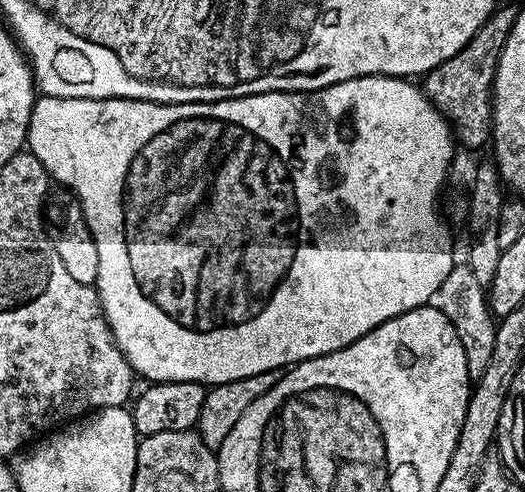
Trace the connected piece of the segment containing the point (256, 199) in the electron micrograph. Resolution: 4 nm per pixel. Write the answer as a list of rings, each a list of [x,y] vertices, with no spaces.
[[[356,77],[356,78],[355,78],[355,79],[347,79],[347,80],[346,80],[346,81],[344,81],[344,82],[343,82],[343,83],[335,83],[335,84],[334,84],[334,85],[328,85],[328,87],[327,87],[327,88],[325,88],[325,89],[322,89],[322,90],[320,90],[320,91],[318,91],[318,92],[315,92],[315,93],[256,93],[256,94],[255,94],[255,95],[251,95],[251,96],[250,96],[250,97],[232,97],[232,98],[231,98],[231,99],[227,99],[227,100],[226,100],[226,101],[196,101],[196,102],[195,102],[195,103],[179,103],[179,104],[178,104],[178,105],[160,105],[160,104],[159,104],[159,102],[157,102],[157,101],[136,101],[136,100],[135,100],[135,99],[67,99],[67,98],[66,98],[66,97],[46,97],[46,96],[44,96],[44,95],[41,95],[41,96],[38,96],[38,98],[37,98],[37,100],[36,100],[36,101],[34,101],[34,103],[33,103],[33,110],[32,110],[32,111],[31,111],[31,119],[30,119],[30,120],[29,120],[29,135],[28,135],[28,138],[27,138],[27,149],[28,149],[28,152],[31,152],[31,153],[33,153],[33,154],[34,154],[34,155],[36,155],[36,156],[37,156],[37,158],[38,158],[38,159],[39,159],[39,163],[43,163],[43,167],[44,167],[44,168],[45,168],[45,169],[46,169],[46,171],[48,171],[48,173],[49,173],[49,176],[50,176],[50,178],[52,178],[52,180],[53,180],[53,181],[54,181],[54,182],[56,182],[56,184],[57,184],[57,185],[58,185],[58,186],[61,186],[61,187],[64,187],[64,188],[66,188],[66,189],[68,189],[68,190],[70,190],[70,191],[71,191],[71,192],[72,192],[72,194],[73,194],[73,196],[74,196],[74,197],[76,197],[76,198],[77,198],[77,202],[79,202],[79,203],[80,203],[80,205],[81,205],[81,210],[82,210],[82,211],[83,211],[83,215],[84,215],[84,216],[85,216],[85,222],[86,222],[86,223],[87,223],[87,227],[88,227],[88,228],[89,228],[89,231],[90,231],[90,233],[91,233],[91,235],[92,235],[92,236],[93,236],[93,239],[94,239],[94,241],[95,241],[95,251],[97,251],[97,252],[98,252],[98,253],[99,253],[99,275],[98,275],[98,276],[97,276],[97,283],[96,283],[96,286],[95,286],[95,288],[96,288],[96,290],[97,290],[97,297],[98,297],[98,298],[99,298],[99,299],[100,299],[100,300],[101,300],[101,306],[102,306],[102,307],[103,307],[103,311],[104,311],[104,312],[105,312],[105,318],[106,318],[106,319],[107,319],[107,323],[108,323],[108,324],[109,324],[109,326],[110,326],[110,327],[111,327],[111,331],[112,331],[112,332],[113,332],[113,337],[114,337],[114,339],[116,339],[116,341],[117,341],[117,346],[119,346],[119,347],[120,347],[120,349],[121,349],[121,350],[122,350],[122,351],[123,351],[123,355],[124,355],[124,356],[125,356],[125,357],[126,357],[126,358],[127,358],[127,359],[128,359],[128,361],[129,361],[129,362],[130,362],[130,363],[131,363],[131,367],[132,367],[132,368],[133,368],[133,371],[134,371],[134,374],[136,374],[136,376],[137,376],[137,377],[138,377],[138,378],[141,378],[141,377],[146,377],[146,378],[145,378],[145,379],[144,379],[144,380],[145,380],[145,381],[146,381],[146,382],[149,382],[149,383],[156,383],[156,382],[158,382],[158,381],[199,381],[199,382],[201,382],[201,384],[202,384],[202,385],[204,385],[204,386],[206,386],[206,387],[212,387],[212,386],[215,386],[215,385],[222,385],[222,384],[223,384],[223,383],[227,383],[227,382],[228,382],[228,381],[234,381],[234,380],[235,380],[235,379],[243,379],[243,378],[244,378],[244,377],[246,377],[246,376],[247,376],[247,375],[259,375],[259,374],[260,374],[260,373],[262,373],[262,372],[263,372],[263,371],[271,371],[271,370],[272,370],[272,369],[275,369],[275,370],[278,370],[278,371],[281,371],[281,370],[284,370],[284,369],[285,369],[285,368],[286,368],[286,367],[292,367],[292,366],[294,366],[294,365],[296,365],[296,364],[297,364],[297,362],[299,362],[299,361],[305,361],[305,360],[307,360],[307,359],[308,359],[308,357],[318,357],[318,356],[319,356],[319,355],[327,355],[327,354],[328,354],[328,353],[330,353],[330,352],[331,352],[331,351],[339,351],[339,350],[340,350],[340,349],[342,349],[342,348],[343,348],[343,347],[347,347],[347,346],[348,346],[348,345],[350,345],[350,344],[351,344],[351,343],[355,343],[355,342],[356,342],[356,341],[357,341],[357,340],[358,340],[358,339],[360,339],[360,337],[362,337],[362,336],[363,336],[363,335],[367,335],[367,334],[368,334],[368,333],[369,333],[369,332],[371,332],[371,330],[373,330],[373,329],[374,329],[374,328],[375,328],[375,327],[379,327],[379,326],[380,326],[380,325],[382,325],[382,324],[383,324],[383,323],[387,323],[387,322],[388,322],[388,321],[390,321],[390,320],[391,320],[391,319],[395,319],[395,318],[396,318],[396,317],[398,317],[398,316],[399,316],[399,315],[403,315],[403,314],[404,314],[404,313],[406,313],[406,312],[407,312],[407,311],[411,311],[411,310],[412,310],[412,309],[420,309],[420,308],[421,308],[421,306],[422,306],[422,305],[428,305],[428,304],[430,304],[430,301],[431,301],[431,298],[433,298],[433,297],[434,297],[434,296],[435,296],[435,294],[436,294],[436,293],[437,293],[437,289],[438,289],[438,288],[439,288],[439,287],[443,287],[443,279],[447,279],[447,275],[448,275],[448,274],[449,274],[449,272],[450,272],[450,271],[451,271],[451,270],[452,270],[452,269],[453,269],[453,267],[454,267],[454,264],[455,264],[455,258],[453,258],[453,237],[452,237],[452,235],[451,235],[451,234],[449,234],[449,229],[448,229],[448,227],[447,227],[447,226],[445,226],[445,221],[444,221],[444,219],[443,219],[443,218],[441,218],[441,217],[440,217],[440,215],[439,215],[439,214],[437,214],[437,196],[439,196],[439,195],[440,195],[440,193],[441,193],[441,188],[443,188],[443,187],[444,187],[444,185],[445,185],[445,176],[447,176],[447,175],[448,175],[448,173],[449,173],[449,164],[451,164],[451,163],[452,163],[452,161],[453,161],[453,145],[454,145],[454,146],[455,146],[455,138],[454,138],[454,135],[453,135],[453,131],[452,131],[452,129],[450,129],[450,128],[449,128],[449,122],[448,122],[448,121],[446,121],[446,119],[445,119],[445,117],[444,117],[444,115],[443,115],[443,114],[442,114],[442,113],[440,113],[440,112],[439,112],[439,110],[437,110],[437,109],[436,109],[436,107],[434,107],[434,105],[433,105],[433,102],[431,102],[431,101],[429,101],[429,100],[427,100],[427,99],[426,99],[426,98],[425,98],[425,94],[424,94],[424,92],[422,92],[422,90],[421,90],[421,89],[420,89],[420,88],[418,88],[418,86],[417,86],[417,89],[416,89],[416,87],[415,87],[415,86],[413,86],[413,85],[416,85],[416,84],[414,84],[414,82],[413,82],[413,81],[412,81],[412,80],[409,80],[409,79],[406,79],[406,78],[403,78],[403,77]]]

